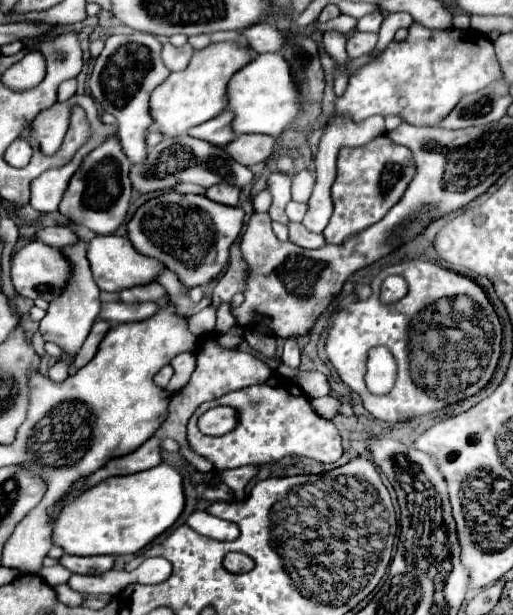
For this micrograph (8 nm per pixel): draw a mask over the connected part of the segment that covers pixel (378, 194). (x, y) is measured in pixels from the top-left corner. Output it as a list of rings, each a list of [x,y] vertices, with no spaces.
[[[388,135],[376,137],[362,147],[342,147],[336,167],[338,175],[332,185],[334,213],[324,229],[326,243],[342,243],[364,227],[380,221],[402,199],[408,183],[416,175],[412,151],[404,145],[396,145]]]

